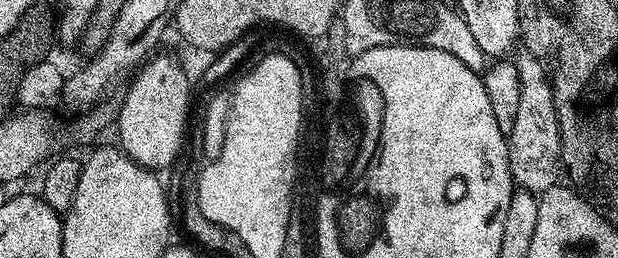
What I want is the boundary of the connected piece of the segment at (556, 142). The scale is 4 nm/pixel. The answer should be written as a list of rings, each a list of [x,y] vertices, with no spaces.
[[[528,52],[521,54],[515,60],[520,74],[520,92],[518,115],[514,127],[507,131],[508,164],[516,187],[540,194],[555,186],[560,179],[561,134],[558,132],[553,85],[546,65]]]

